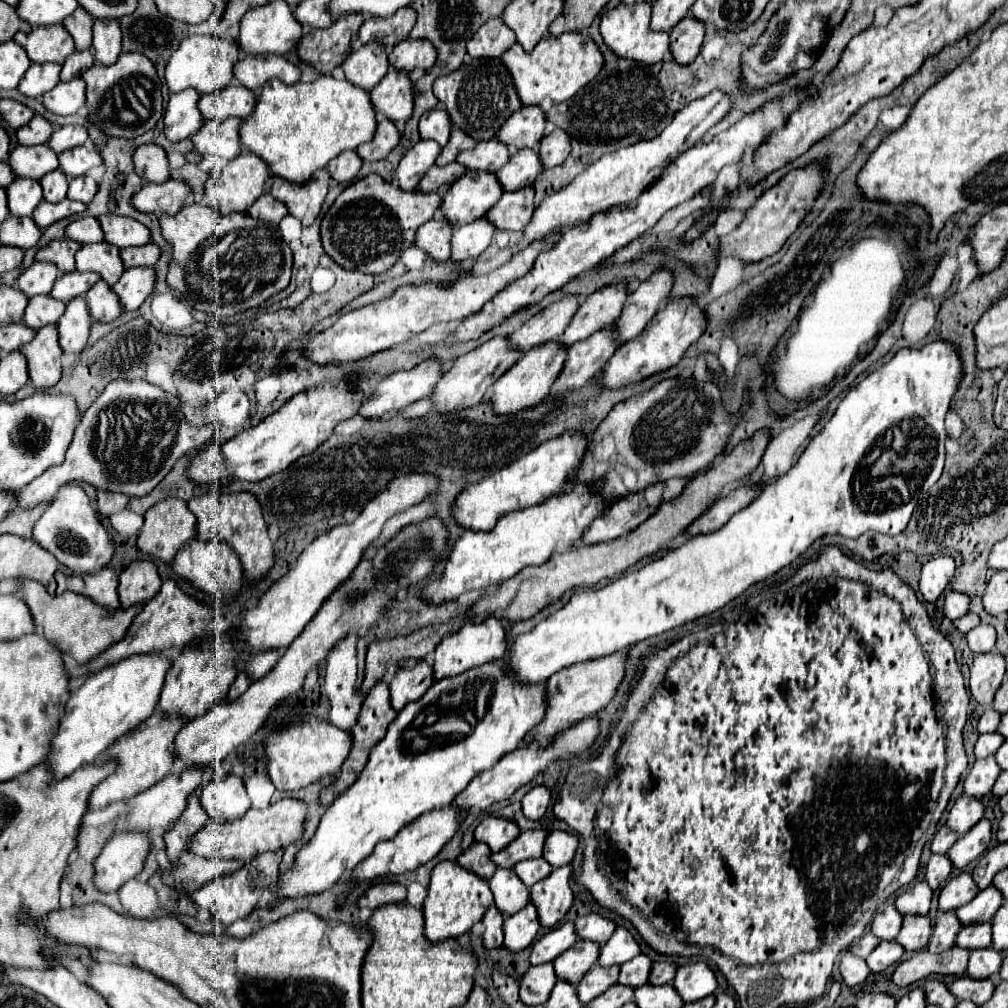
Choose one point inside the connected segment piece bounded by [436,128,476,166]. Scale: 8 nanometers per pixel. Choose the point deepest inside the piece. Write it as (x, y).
(459, 140)

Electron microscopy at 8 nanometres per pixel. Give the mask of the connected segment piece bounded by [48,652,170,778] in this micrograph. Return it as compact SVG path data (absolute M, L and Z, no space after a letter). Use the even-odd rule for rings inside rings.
M164 652L134 654L122 662L104 666L102 672L90 674L88 680L72 692L66 704L66 714L60 720L58 734L52 740L48 754L50 768L56 778L64 778L80 766L98 760L120 736L138 728L158 706L158 694L162 694L162 682L170 670L170 660Z

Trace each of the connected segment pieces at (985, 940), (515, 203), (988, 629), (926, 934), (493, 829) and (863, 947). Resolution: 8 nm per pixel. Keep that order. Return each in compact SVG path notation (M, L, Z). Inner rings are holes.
M984 922L984 924L974 924L974 926L964 926L956 938L956 946L962 948L986 948L990 946L992 938L990 938L990 930L992 924Z
M524 186L522 190L516 192L504 192L504 196L488 210L488 220L494 222L496 228L504 228L504 230L522 230L528 222L530 216L534 212L534 186Z
M980 624L974 630L970 630L966 634L968 638L968 646L980 654L980 652L992 652L994 650L994 642L996 642L996 630L990 624Z
M908 914L904 918L902 930L896 936L896 942L902 944L906 950L916 952L920 948L924 948L930 940L932 934L932 926L930 926L930 916L920 916L920 914Z
M488 816L484 818L476 832L474 838L478 842L484 842L490 846L492 852L500 852L504 846L508 846L516 836L520 834L520 828L514 820L508 818L498 818L498 816Z
M868 932L868 934L864 934L850 950L852 950L856 956L860 956L860 958L868 958L868 954L870 954L876 946L878 946L878 938L874 938L874 934Z

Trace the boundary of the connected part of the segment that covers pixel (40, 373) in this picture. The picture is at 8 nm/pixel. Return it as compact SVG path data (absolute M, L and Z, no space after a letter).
M54 324L38 330L36 338L22 346L22 354L28 360L28 376L36 388L50 388L60 380L62 372L62 348L58 346L58 328Z

